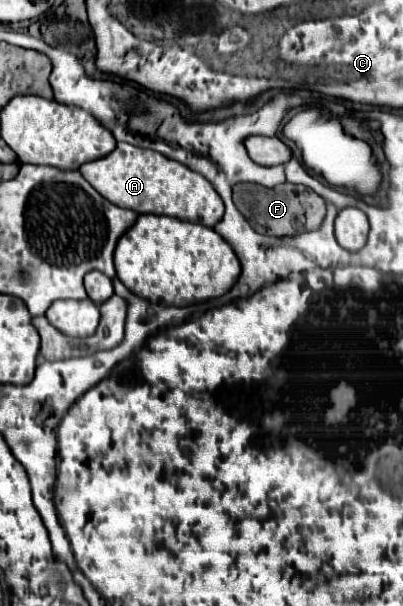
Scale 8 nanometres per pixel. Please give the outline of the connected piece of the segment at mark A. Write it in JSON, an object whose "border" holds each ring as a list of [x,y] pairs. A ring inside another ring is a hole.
{"border":[[[118,142],[112,154],[82,164],[80,172],[106,200],[118,204],[120,208],[130,208],[138,214],[170,216],[186,222],[200,222],[208,228],[214,228],[224,216],[222,198],[212,188],[212,184],[204,180],[202,174],[154,150]]]}

